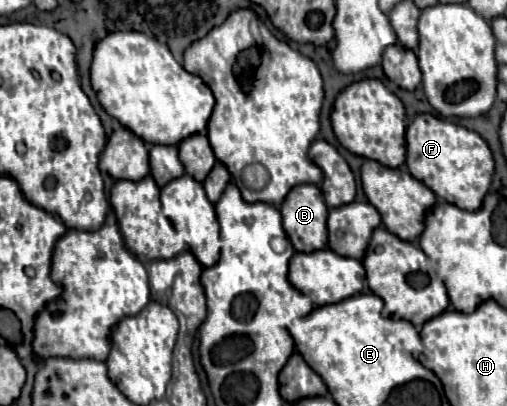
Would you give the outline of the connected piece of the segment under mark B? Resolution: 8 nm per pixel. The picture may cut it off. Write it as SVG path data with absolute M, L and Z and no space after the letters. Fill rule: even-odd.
M315 184L295 186L281 204L283 228L297 252L315 252L327 246L327 206Z

